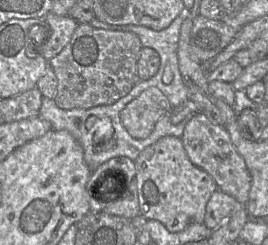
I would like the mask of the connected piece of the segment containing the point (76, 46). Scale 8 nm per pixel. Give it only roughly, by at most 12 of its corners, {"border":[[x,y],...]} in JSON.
{"border":[[78,23],[49,61],[62,109],[110,105],[140,81],[130,31]]}

